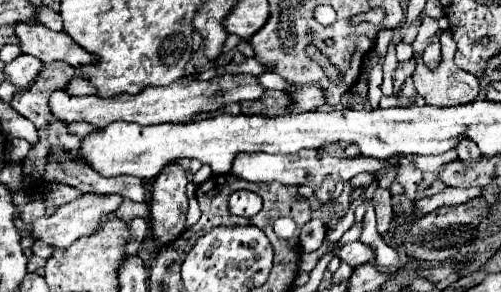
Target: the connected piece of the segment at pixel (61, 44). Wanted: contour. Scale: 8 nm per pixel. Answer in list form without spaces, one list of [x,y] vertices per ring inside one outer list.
[[[40,23],[36,25],[18,25],[16,35],[20,39],[22,53],[38,57],[44,65],[52,65],[54,61],[64,61],[74,69],[94,63],[96,57],[84,51],[78,43],[74,43],[64,31],[56,33]]]

